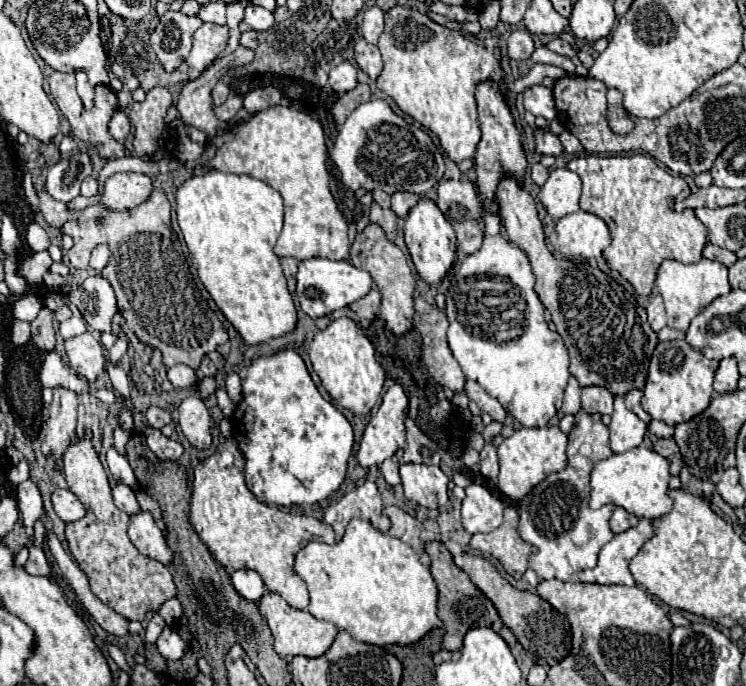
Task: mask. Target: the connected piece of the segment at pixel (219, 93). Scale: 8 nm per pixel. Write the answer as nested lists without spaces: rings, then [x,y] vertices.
[[[218,82],[216,86],[214,86],[214,90],[212,90],[212,98],[214,98],[214,106],[220,106],[226,98],[228,98],[228,94],[230,94],[230,88],[224,84],[224,82]]]

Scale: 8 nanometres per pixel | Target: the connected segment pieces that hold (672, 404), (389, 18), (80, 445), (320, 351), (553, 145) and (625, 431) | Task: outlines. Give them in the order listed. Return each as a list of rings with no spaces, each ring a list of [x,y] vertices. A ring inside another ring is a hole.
[[[686,340],[658,342],[650,358],[648,378],[642,390],[642,408],[658,422],[676,426],[704,412],[712,400],[712,378],[718,368],[716,360],[708,360],[700,352],[692,350]]]
[[[394,6],[386,12],[386,30],[378,40],[378,50],[382,52],[384,60],[378,88],[386,96],[390,96],[404,114],[412,116],[424,128],[432,130],[438,136],[446,156],[456,164],[466,158],[472,160],[476,152],[480,130],[474,90],[478,82],[494,80],[500,84],[502,92],[512,90],[520,94],[522,90],[526,90],[526,86],[540,84],[546,76],[554,80],[566,76],[566,72],[558,66],[534,64],[528,76],[506,84],[498,60],[484,46],[478,46],[464,34],[440,26],[426,14],[404,6]]]
[[[88,428],[84,430],[82,438],[74,438],[74,442],[64,450],[60,458],[60,470],[68,488],[86,508],[84,518],[66,524],[70,554],[78,562],[80,570],[88,576],[92,592],[106,606],[110,606],[126,620],[142,622],[148,612],[158,610],[168,598],[176,596],[176,586],[170,570],[164,564],[152,560],[150,556],[140,556],[138,548],[130,542],[126,534],[128,514],[114,504],[106,470],[94,450],[94,436]]]
[[[338,318],[330,322],[314,336],[308,354],[314,372],[320,376],[322,386],[340,408],[346,408],[354,414],[368,414],[372,410],[382,392],[384,368],[376,360],[376,350],[372,342],[354,320]]]
[[[534,128],[534,140],[536,140],[536,154],[550,154],[550,156],[560,156],[564,152],[564,146],[558,136],[554,136],[550,130],[544,128]]]
[[[620,396],[614,398],[614,414],[608,428],[610,428],[610,448],[614,452],[626,452],[630,448],[640,446],[646,434],[646,424],[624,406]]]

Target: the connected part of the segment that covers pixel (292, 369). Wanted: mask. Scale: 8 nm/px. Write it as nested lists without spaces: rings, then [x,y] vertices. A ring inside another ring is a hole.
[[[288,348],[274,356],[252,360],[250,366],[240,370],[240,378],[242,402],[232,414],[232,426],[236,442],[246,458],[246,486],[254,492],[254,496],[262,502],[278,506],[312,506],[336,492],[346,478],[354,434],[346,416],[322,398],[304,360],[292,348]]]

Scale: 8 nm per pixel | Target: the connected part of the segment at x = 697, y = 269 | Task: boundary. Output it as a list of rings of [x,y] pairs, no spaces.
[[[702,258],[696,264],[682,264],[678,260],[664,260],[656,286],[664,298],[666,304],[666,314],[668,314],[668,326],[686,332],[688,324],[694,316],[698,316],[714,298],[724,296],[730,292],[730,282],[728,282],[728,268],[716,260]]]

